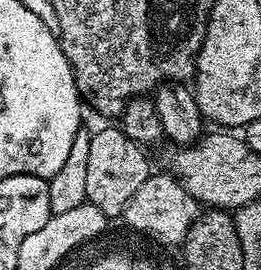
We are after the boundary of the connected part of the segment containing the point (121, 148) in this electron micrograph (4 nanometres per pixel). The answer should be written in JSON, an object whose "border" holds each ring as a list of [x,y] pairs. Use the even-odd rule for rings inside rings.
{"border":[[[120,128],[94,130],[88,144],[88,192],[86,201],[108,216],[121,215],[136,188],[152,173],[147,151],[133,142]]]}

